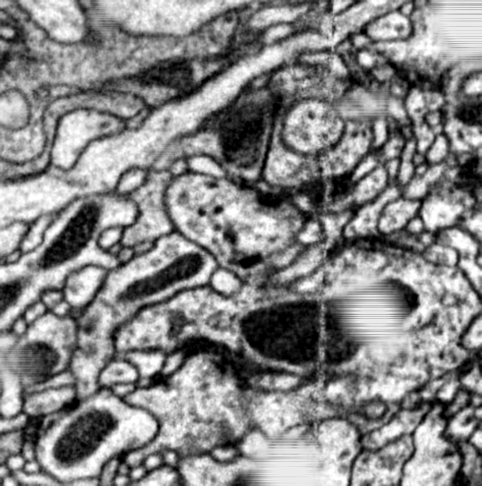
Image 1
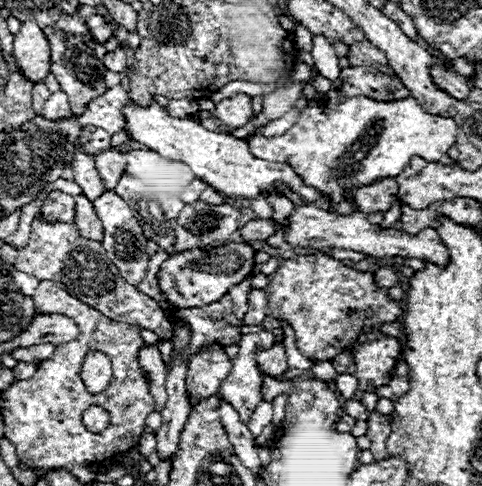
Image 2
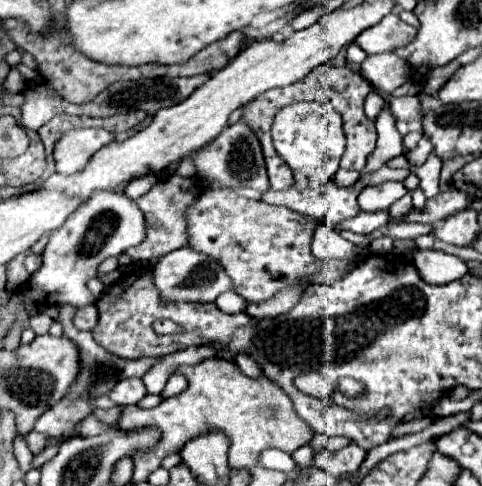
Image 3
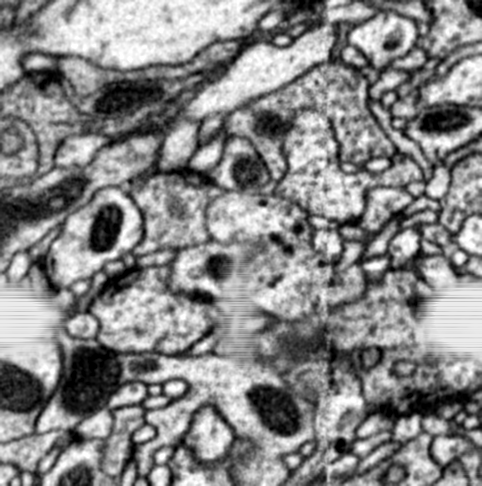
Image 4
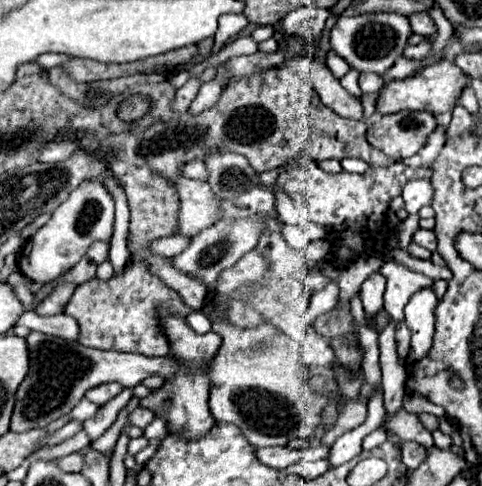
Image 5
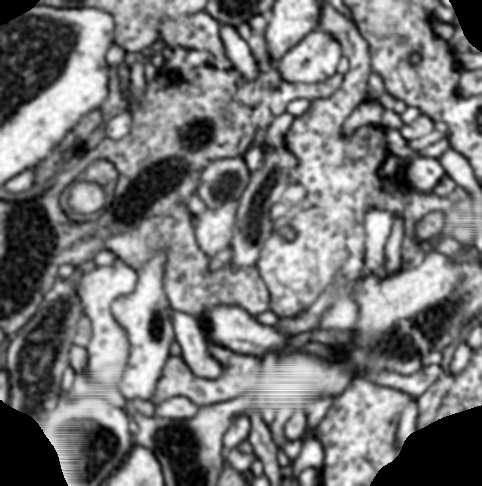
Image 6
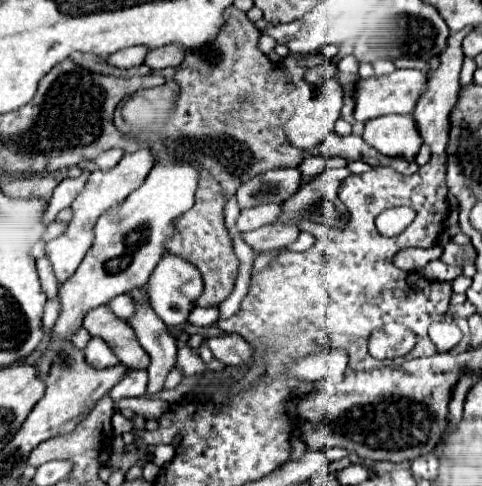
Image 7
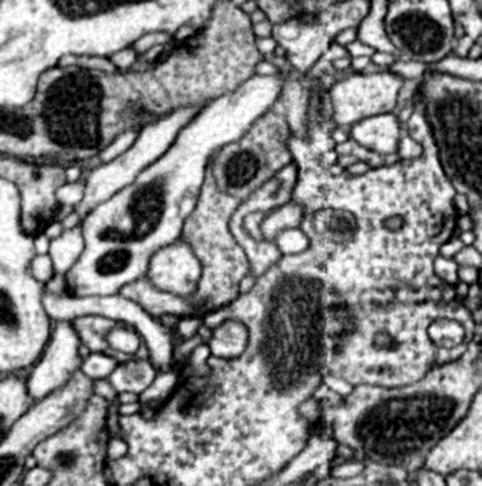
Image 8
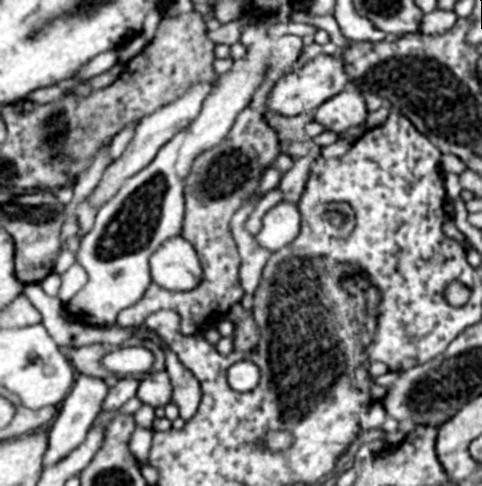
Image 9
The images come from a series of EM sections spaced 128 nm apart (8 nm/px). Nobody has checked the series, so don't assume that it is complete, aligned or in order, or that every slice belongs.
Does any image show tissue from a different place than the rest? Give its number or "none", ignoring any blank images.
2

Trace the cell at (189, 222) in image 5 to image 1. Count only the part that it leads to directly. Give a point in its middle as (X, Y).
(153, 222)

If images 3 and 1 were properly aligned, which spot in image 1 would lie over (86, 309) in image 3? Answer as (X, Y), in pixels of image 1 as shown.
(81, 291)

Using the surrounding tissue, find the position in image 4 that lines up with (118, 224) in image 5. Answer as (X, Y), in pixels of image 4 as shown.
(138, 228)

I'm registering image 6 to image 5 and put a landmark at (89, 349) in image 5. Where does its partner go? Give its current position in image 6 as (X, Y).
(201, 408)

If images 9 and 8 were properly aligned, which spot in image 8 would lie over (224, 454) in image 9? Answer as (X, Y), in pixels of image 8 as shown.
(185, 447)

